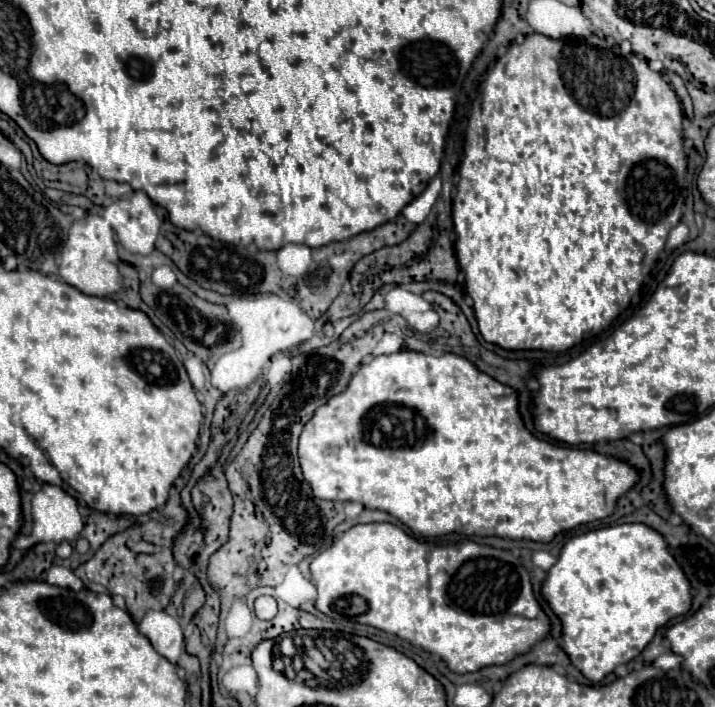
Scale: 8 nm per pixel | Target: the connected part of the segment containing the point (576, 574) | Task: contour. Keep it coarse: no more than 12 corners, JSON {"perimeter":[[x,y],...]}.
{"perimeter":[[645,524],[571,538],[543,596],[591,682],[689,612]]}

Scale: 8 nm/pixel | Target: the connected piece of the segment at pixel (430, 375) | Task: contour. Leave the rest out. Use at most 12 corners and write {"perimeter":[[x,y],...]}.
{"perimeter":[[463,356],[361,364],[313,494],[417,536],[551,542],[641,478],[537,438]]}

